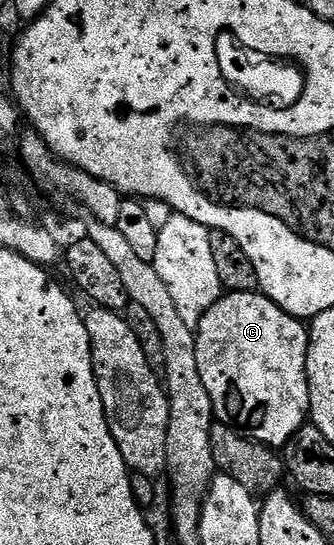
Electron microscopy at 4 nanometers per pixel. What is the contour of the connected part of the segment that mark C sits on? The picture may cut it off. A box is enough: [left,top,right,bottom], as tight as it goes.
[195,292,311,447]

